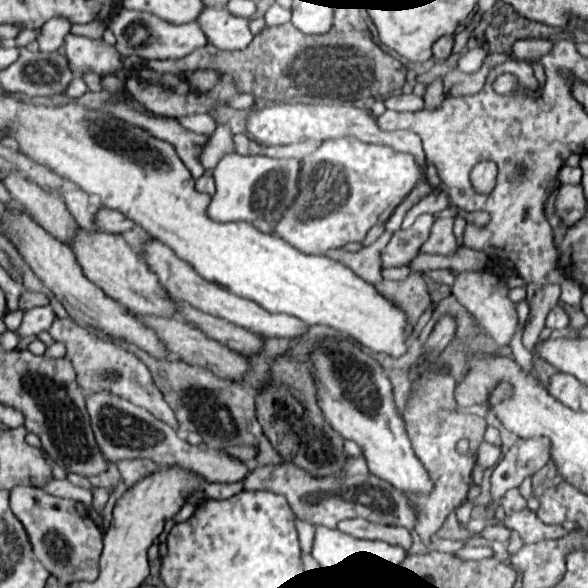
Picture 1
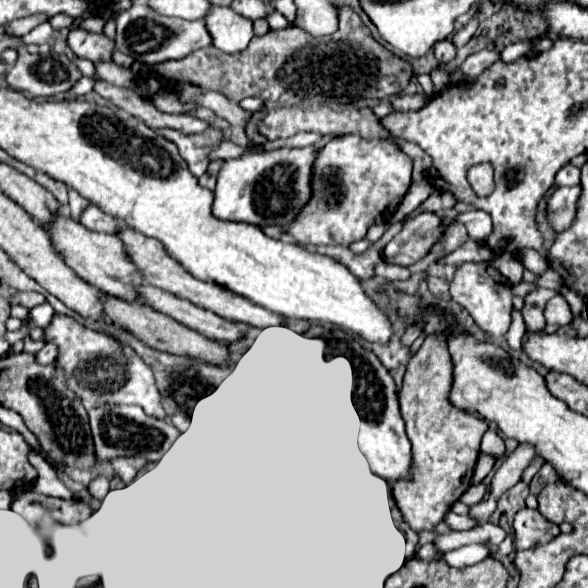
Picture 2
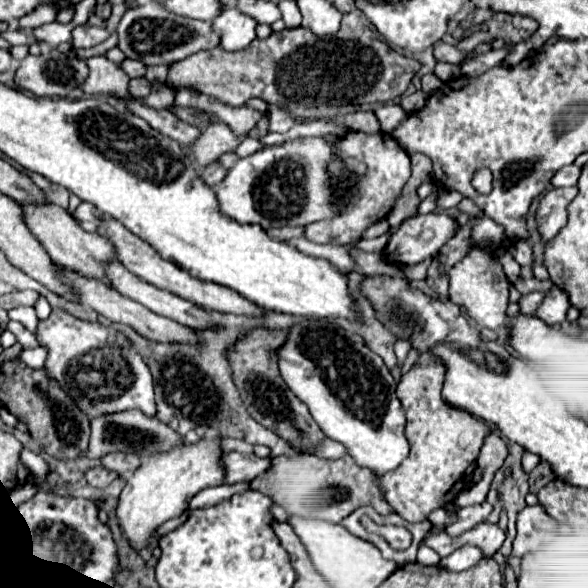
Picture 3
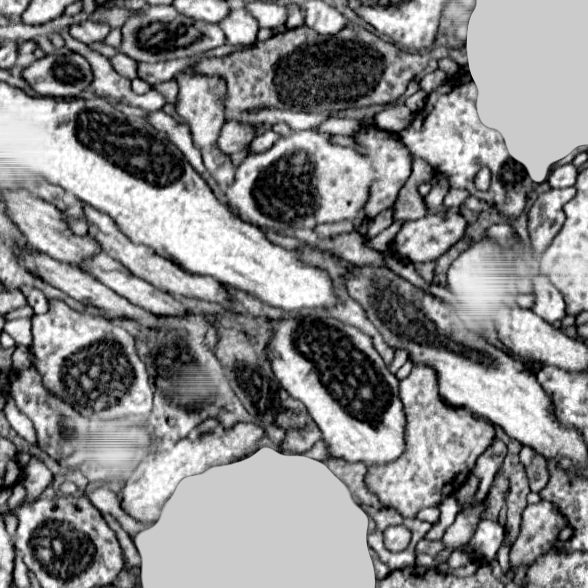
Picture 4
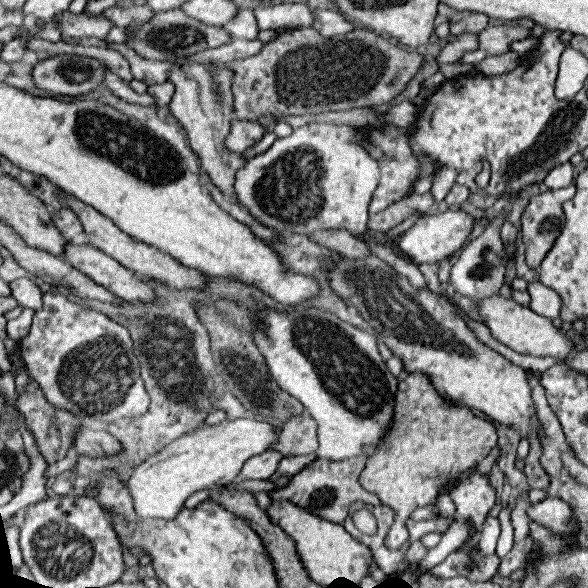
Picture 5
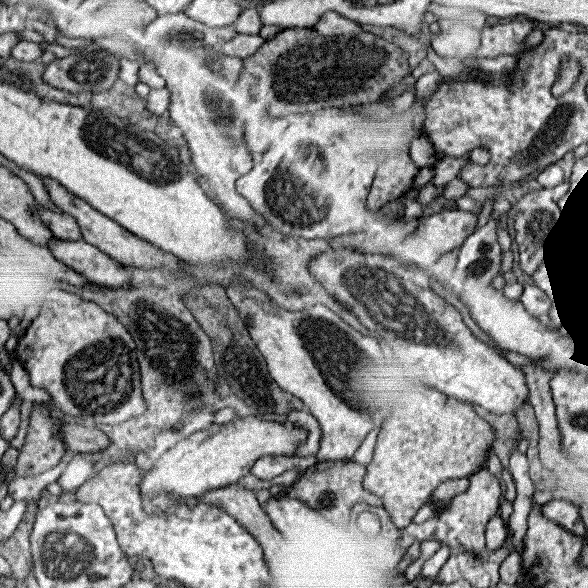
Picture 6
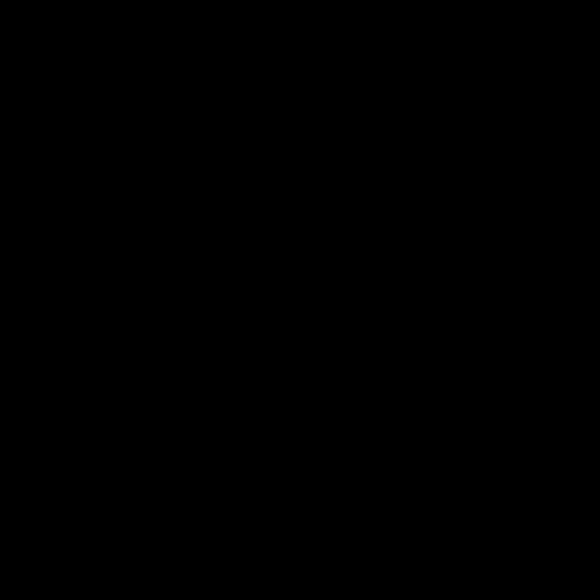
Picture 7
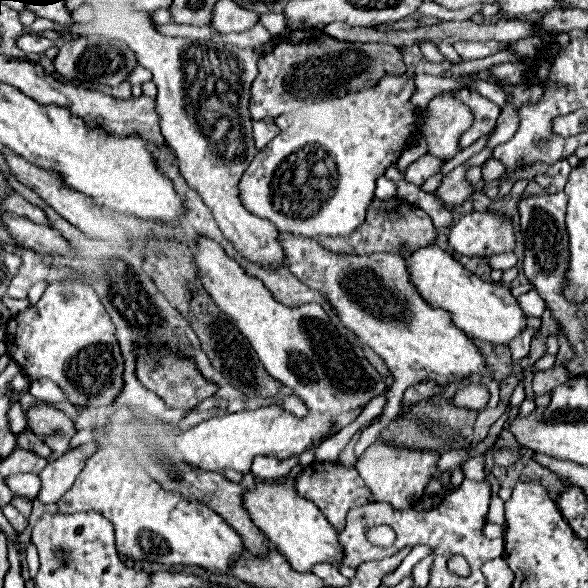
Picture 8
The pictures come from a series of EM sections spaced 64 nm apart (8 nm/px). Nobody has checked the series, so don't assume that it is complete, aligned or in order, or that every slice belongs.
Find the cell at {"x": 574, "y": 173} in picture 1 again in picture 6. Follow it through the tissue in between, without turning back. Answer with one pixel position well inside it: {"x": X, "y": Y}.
{"x": 552, "y": 177}

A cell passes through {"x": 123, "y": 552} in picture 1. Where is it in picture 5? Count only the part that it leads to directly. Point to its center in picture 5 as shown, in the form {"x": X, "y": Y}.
{"x": 209, "y": 459}

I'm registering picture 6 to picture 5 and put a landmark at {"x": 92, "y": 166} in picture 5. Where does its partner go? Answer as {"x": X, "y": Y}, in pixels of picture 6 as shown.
{"x": 96, "y": 168}

